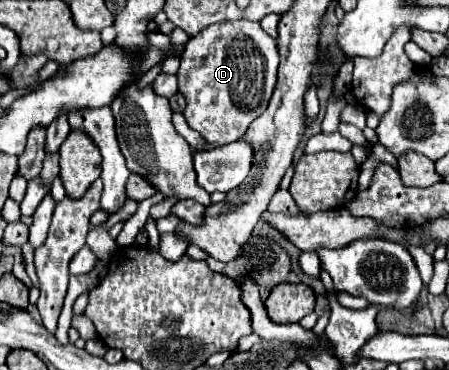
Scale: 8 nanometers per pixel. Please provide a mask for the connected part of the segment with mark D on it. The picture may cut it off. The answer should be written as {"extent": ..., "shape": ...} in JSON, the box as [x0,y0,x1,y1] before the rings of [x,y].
{"extent":[177,19,279,149],"shape":[[[247,19],[233,23],[223,21],[191,37],[189,43],[185,45],[185,55],[181,57],[181,67],[177,71],[179,91],[185,97],[183,117],[187,125],[203,137],[209,149],[237,141],[239,137],[245,135],[249,125],[267,109],[277,81],[277,67],[279,67],[277,39],[269,37],[257,21]]]}

